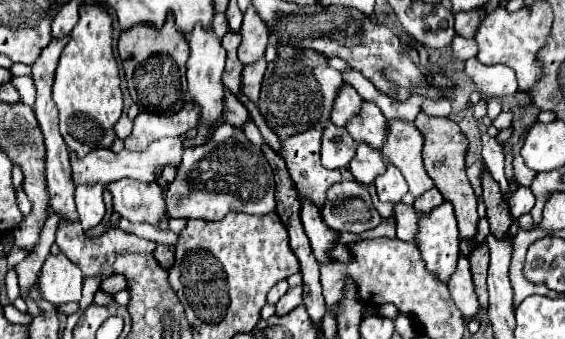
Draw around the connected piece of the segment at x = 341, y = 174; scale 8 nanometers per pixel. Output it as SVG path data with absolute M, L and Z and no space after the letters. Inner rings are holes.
M310 129L310 131L304 131L304 133L298 133L298 135L292 135L290 139L284 139L282 141L282 147L278 151L278 155L282 155L284 163L286 163L286 169L294 181L294 187L298 191L298 199L310 199L314 205L322 207L322 203L326 203L326 191L334 185L334 183L340 183L340 181L354 181L354 177L350 175L348 169L334 169L334 171L328 171L320 165L320 137L322 137L322 131L320 129Z

